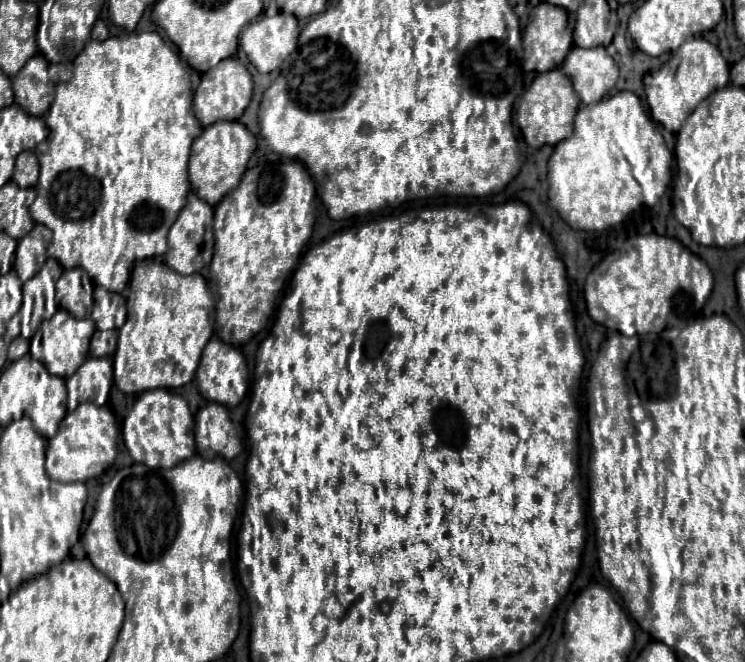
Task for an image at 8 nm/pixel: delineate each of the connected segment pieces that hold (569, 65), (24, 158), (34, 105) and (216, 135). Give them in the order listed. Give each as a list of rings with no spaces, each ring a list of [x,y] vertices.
[[[574,47],[564,59],[562,69],[586,105],[598,103],[618,79],[618,65],[604,47]]]
[[[22,151],[16,159],[16,169],[14,169],[12,181],[16,181],[16,185],[20,189],[26,189],[26,187],[34,187],[38,183],[38,175],[40,175],[40,167],[38,167],[36,153]]]
[[[34,55],[16,77],[12,77],[16,103],[36,117],[48,113],[54,99],[54,83],[48,77],[48,61],[44,55]]]
[[[216,121],[214,125],[206,127],[204,133],[192,143],[188,175],[192,191],[204,199],[208,205],[216,205],[228,191],[232,191],[246,171],[246,163],[256,149],[256,137],[240,123],[240,121]]]

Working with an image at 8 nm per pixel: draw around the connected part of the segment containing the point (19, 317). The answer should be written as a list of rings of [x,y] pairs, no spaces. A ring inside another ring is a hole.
[[[48,258],[43,268],[32,279],[24,283],[22,288],[22,306],[19,312],[7,323],[5,334],[2,337],[7,345],[21,335],[25,339],[30,339],[40,324],[44,320],[50,319],[57,312],[58,304],[56,302],[54,285],[56,283],[56,277],[60,276],[62,271],[63,268],[55,259]],[[46,282],[53,284],[53,287],[42,289],[43,283],[46,284]]]

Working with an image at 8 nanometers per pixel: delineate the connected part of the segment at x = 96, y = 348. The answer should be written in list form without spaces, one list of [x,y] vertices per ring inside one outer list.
[[[96,331],[90,341],[90,355],[92,357],[112,357],[116,353],[118,331]]]

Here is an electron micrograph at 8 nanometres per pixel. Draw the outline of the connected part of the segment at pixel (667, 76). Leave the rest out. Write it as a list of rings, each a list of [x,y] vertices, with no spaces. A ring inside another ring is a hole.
[[[702,37],[690,39],[680,49],[672,53],[672,59],[664,63],[658,71],[644,75],[644,91],[646,101],[652,113],[652,119],[660,123],[664,129],[676,133],[686,117],[696,109],[696,105],[708,97],[712,91],[728,85],[728,63],[720,55],[718,47],[708,43]]]

